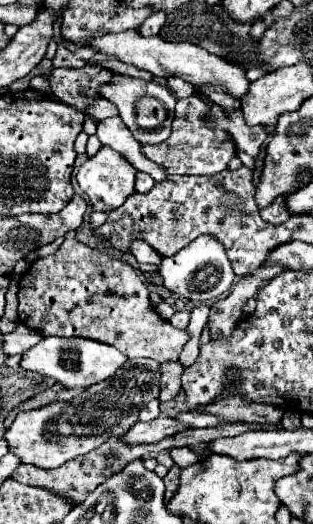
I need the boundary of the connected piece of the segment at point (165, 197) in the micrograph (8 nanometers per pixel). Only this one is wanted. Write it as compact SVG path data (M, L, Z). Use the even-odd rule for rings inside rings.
M169 175L167 181L155 183L149 193L135 191L133 197L129 197L125 205L121 205L121 209L109 213L107 221L99 229L95 229L95 233L111 239L111 243L121 251L129 251L129 243L133 239L145 239L161 257L175 255L195 237L211 233L223 241L235 275L245 277L261 267L267 251L291 241L285 227L261 221L259 207L255 205L249 189L253 191L253 187L249 187L249 181L215 183L215 175ZM117 235L121 237L121 241L117 241Z

